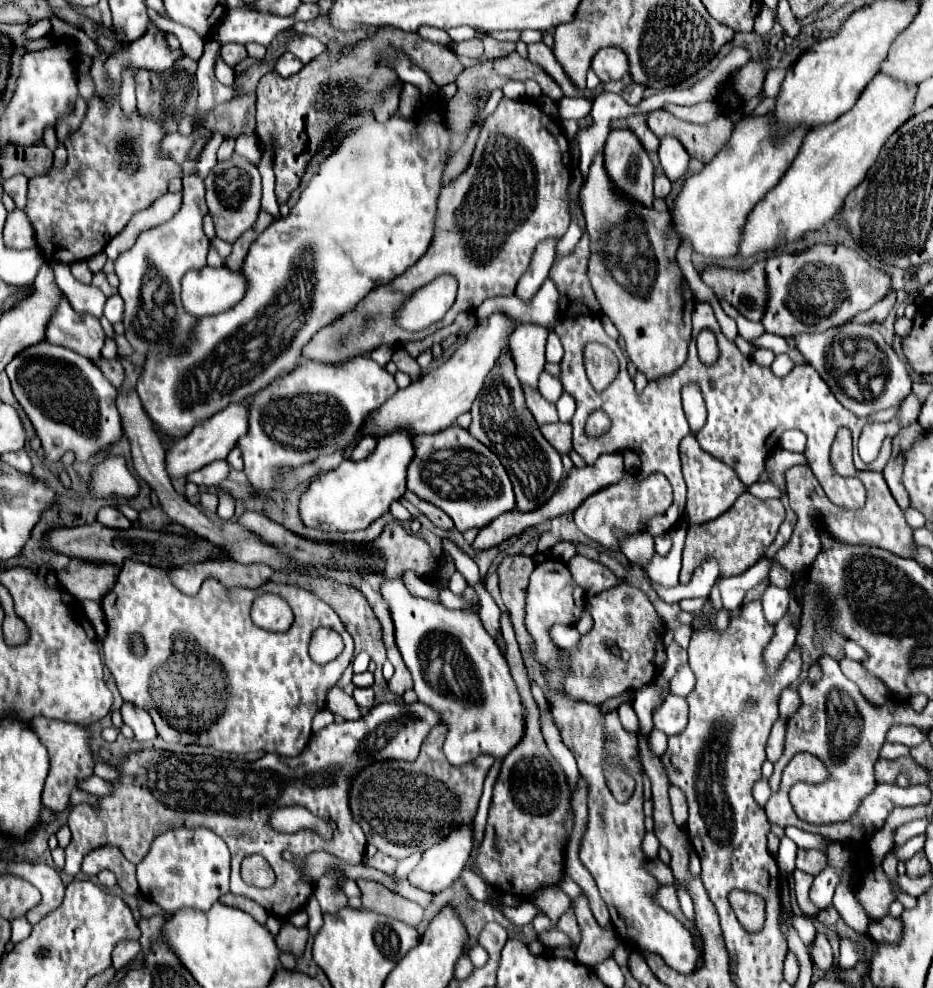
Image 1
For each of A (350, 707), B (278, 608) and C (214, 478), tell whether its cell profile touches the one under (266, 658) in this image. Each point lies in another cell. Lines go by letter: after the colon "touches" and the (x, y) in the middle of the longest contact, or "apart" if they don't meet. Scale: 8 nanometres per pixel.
A: touches (326, 695)
B: touches (264, 627)
C: apart

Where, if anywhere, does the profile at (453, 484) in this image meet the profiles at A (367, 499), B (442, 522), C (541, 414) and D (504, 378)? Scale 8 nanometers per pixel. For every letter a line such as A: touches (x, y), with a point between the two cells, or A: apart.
A: touches (409, 461)
B: touches (433, 505)
C: apart
D: touches (499, 461)

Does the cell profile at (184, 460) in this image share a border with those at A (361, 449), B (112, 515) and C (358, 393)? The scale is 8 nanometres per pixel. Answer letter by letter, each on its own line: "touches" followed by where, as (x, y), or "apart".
A: apart
B: apart
C: touches (247, 423)

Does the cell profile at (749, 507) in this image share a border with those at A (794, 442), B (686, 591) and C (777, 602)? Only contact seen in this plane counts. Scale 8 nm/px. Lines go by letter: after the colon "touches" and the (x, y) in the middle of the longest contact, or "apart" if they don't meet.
A: apart
B: touches (697, 567)
C: apart

